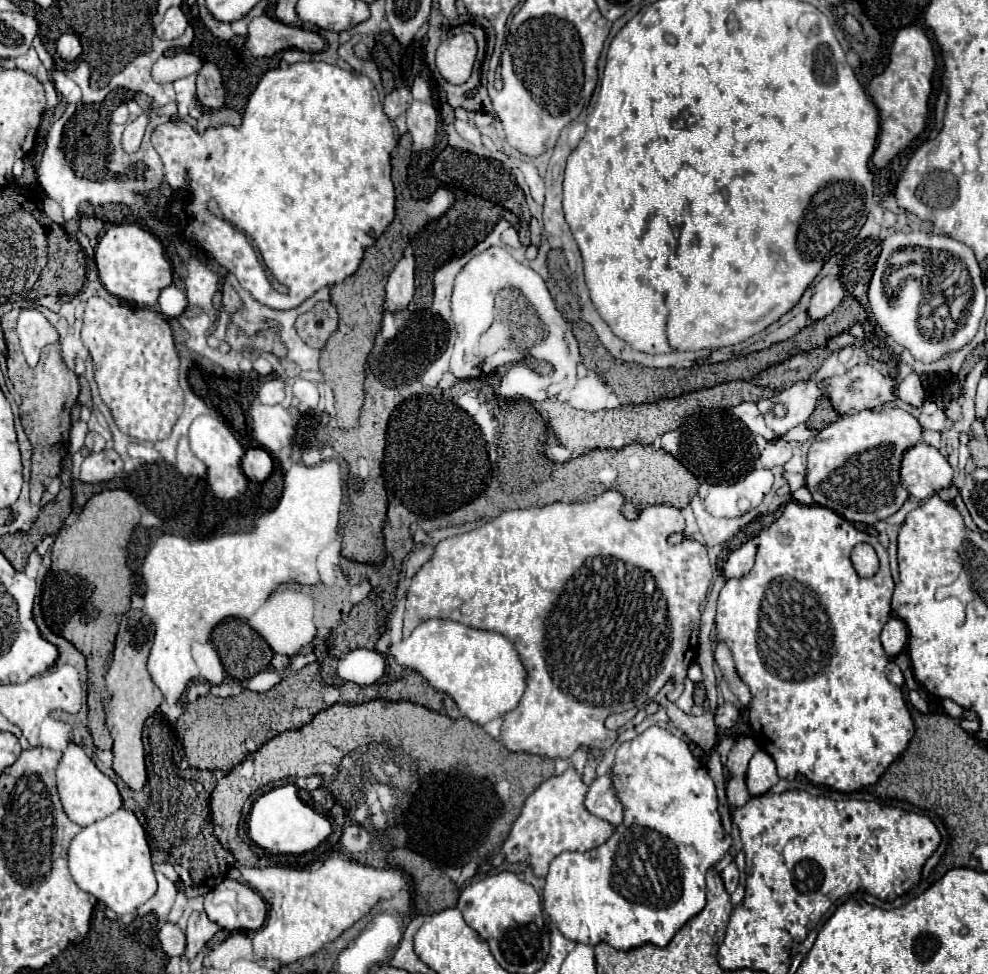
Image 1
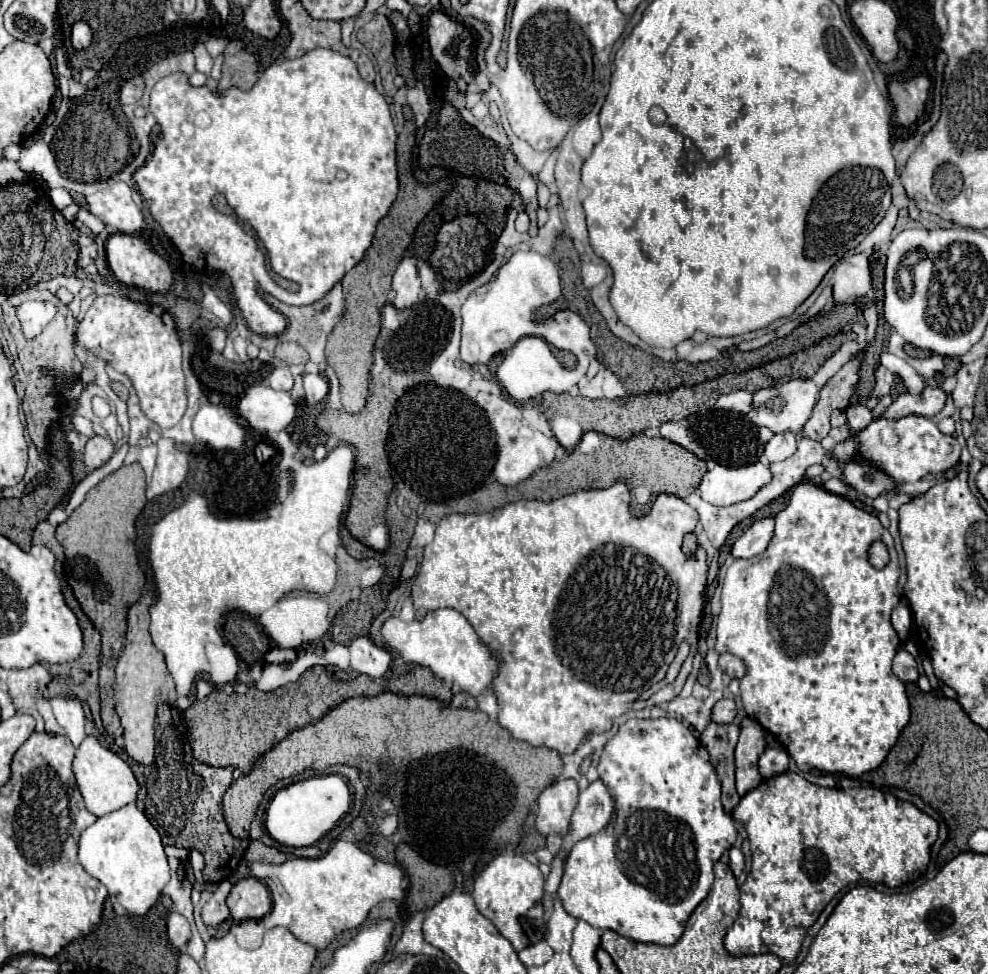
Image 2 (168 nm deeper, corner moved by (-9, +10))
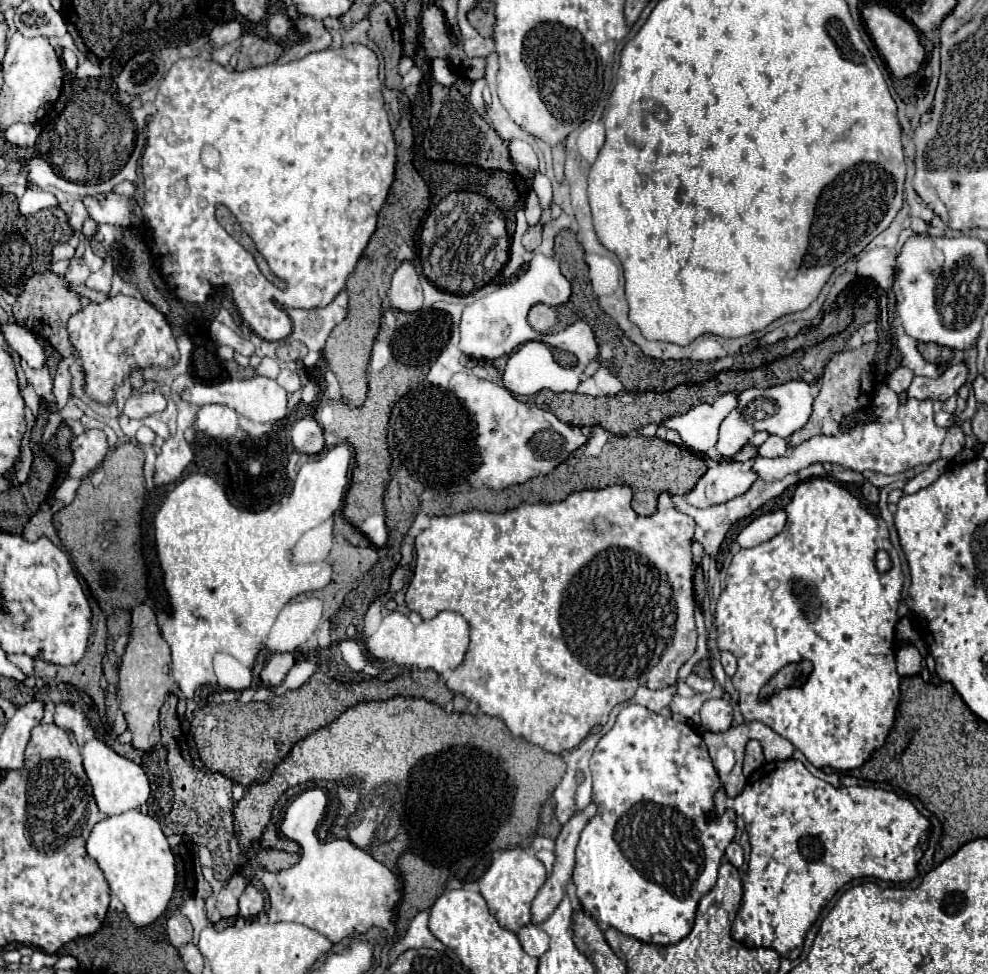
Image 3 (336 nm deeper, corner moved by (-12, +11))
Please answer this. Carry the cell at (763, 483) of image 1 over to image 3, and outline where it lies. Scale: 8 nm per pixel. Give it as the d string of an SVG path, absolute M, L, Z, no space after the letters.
M709 461L709 469L699 479L695 489L687 493L687 501L693 507L705 509L719 505L743 495L757 475L743 463L737 461Z

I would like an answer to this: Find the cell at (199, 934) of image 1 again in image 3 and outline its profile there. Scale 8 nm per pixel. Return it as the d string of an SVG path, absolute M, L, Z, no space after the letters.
M233 875L231 881L217 895L217 909L223 917L235 917L239 913L239 897L245 891L247 881L243 875Z

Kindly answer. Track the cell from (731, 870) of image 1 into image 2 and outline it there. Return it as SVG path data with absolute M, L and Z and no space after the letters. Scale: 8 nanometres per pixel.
M732 848L730 850L730 868L732 868L732 872L736 876L742 874L742 870L744 870L744 854L742 854L740 848Z

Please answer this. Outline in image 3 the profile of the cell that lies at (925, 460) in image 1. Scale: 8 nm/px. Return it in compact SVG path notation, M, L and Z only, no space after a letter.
M885 383L877 387L873 395L875 413L879 415L879 421L857 425L845 433L839 433L835 437L827 435L815 435L807 441L803 441L799 447L793 447L787 455L765 459L755 457L751 469L759 475L763 481L777 481L783 479L789 473L797 473L803 467L809 467L813 463L833 463L841 465L845 469L855 469L859 473L885 473L895 475L905 469L911 469L915 465L929 465L937 459L953 459L965 445L965 435L959 427L941 429L933 421L933 401L925 399L909 399L907 403L899 403L893 389L889 389Z

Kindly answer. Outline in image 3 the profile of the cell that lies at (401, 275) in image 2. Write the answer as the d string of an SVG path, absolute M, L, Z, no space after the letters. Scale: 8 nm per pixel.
M403 261L397 271L393 273L391 289L389 289L389 301L393 309L413 313L419 311L423 305L423 291L419 277L415 273L415 267L409 261Z

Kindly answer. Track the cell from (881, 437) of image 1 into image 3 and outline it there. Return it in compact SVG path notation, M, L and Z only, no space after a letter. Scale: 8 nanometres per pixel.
M961 361L957 365L951 365L941 377L929 379L929 377L913 377L913 383L909 385L907 393L915 399L941 399L955 395L961 385L965 385L969 375L967 363Z

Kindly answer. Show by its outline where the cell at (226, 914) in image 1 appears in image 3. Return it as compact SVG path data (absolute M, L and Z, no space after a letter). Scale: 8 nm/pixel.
M247 885L247 889L243 891L241 899L239 899L239 915L249 919L249 917L255 917L257 913L261 913L265 901L263 901L263 895L259 889L255 889L253 885Z

